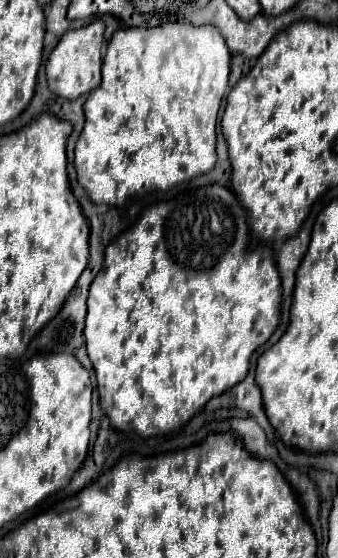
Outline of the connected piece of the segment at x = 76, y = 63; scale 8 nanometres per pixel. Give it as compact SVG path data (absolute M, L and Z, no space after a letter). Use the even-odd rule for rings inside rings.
M96 20L88 26L82 26L78 30L68 30L66 36L60 38L58 46L52 50L48 64L46 64L46 76L48 76L48 88L66 98L66 100L76 100L82 94L92 92L100 84L100 68L102 68L102 58L104 58L104 22Z

